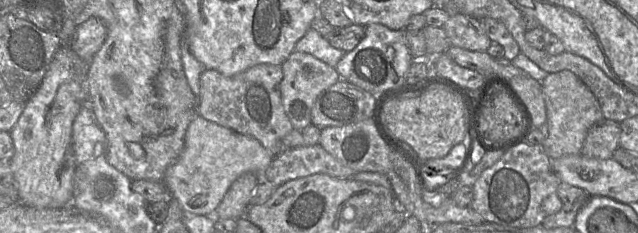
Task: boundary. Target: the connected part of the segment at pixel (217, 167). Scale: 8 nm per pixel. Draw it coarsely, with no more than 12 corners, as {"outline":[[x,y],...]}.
{"outline":[[196,115],[163,183],[213,216],[235,180],[263,176],[255,138]]}

